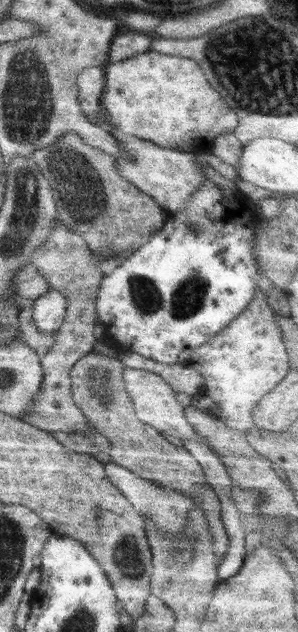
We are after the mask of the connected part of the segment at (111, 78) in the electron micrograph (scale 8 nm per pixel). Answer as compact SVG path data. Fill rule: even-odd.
M155 50L129 57L123 61L109 61L104 66L105 90L100 98L106 123L133 137L160 147L195 153L209 147L218 137L234 131L239 117L230 109L205 79L199 64L187 57L165 55Z

